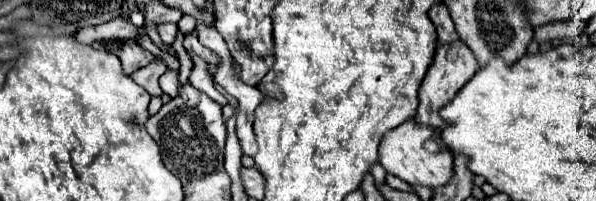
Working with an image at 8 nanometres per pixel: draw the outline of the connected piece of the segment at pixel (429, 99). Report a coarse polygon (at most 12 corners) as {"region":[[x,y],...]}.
{"region":[[439,44],[419,88],[415,122],[441,128],[439,110],[479,68],[473,50]]}

